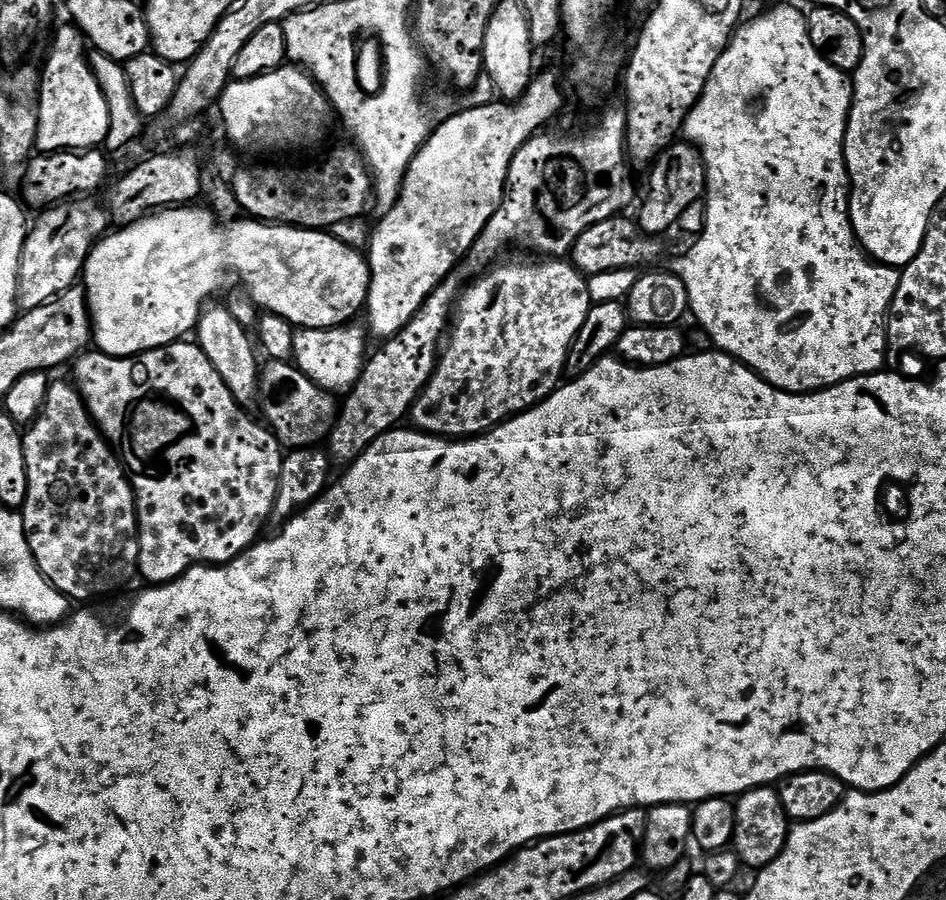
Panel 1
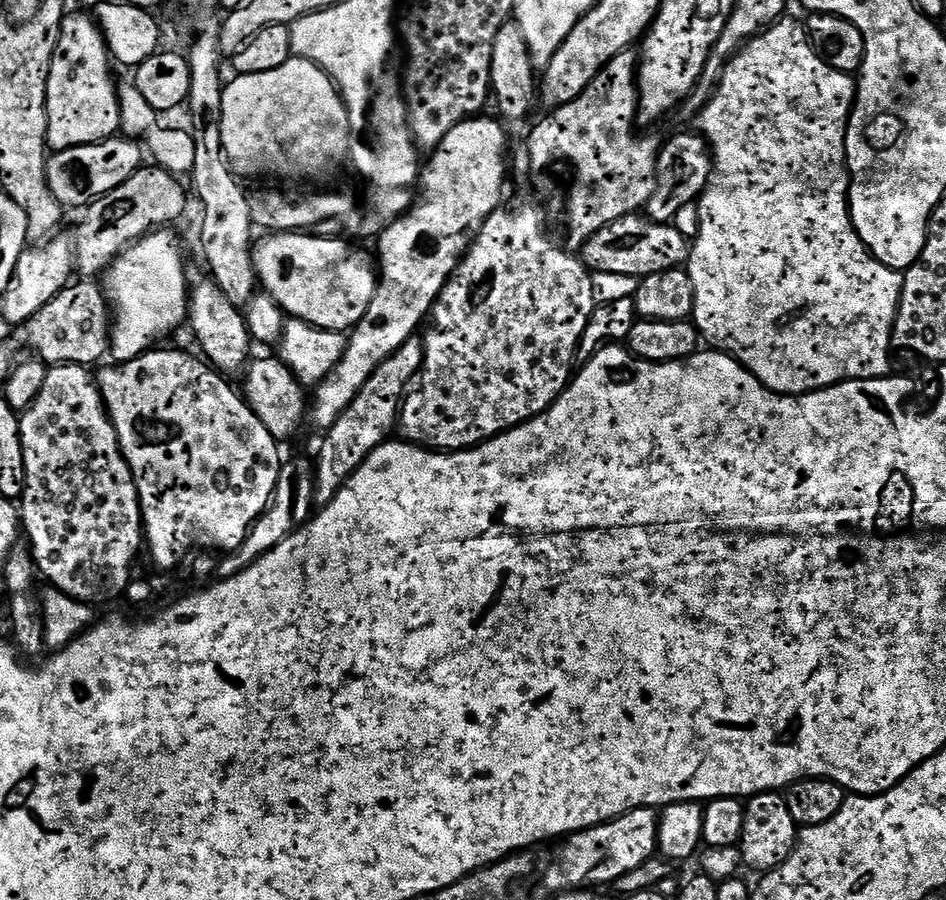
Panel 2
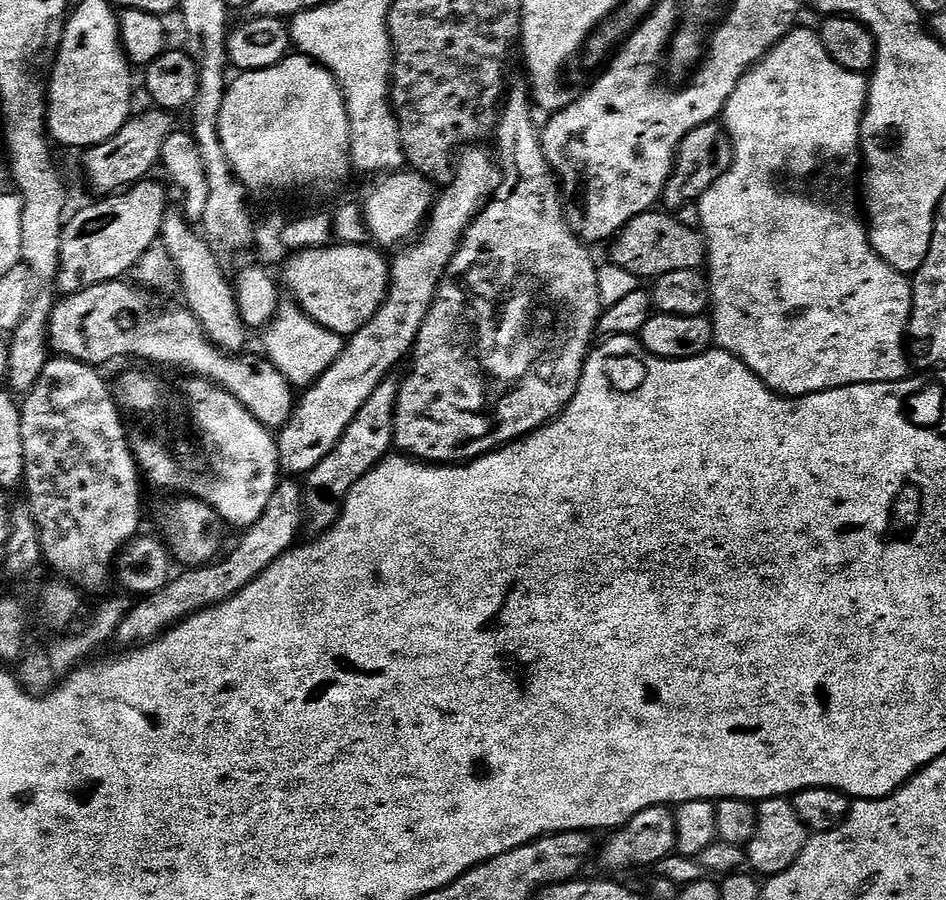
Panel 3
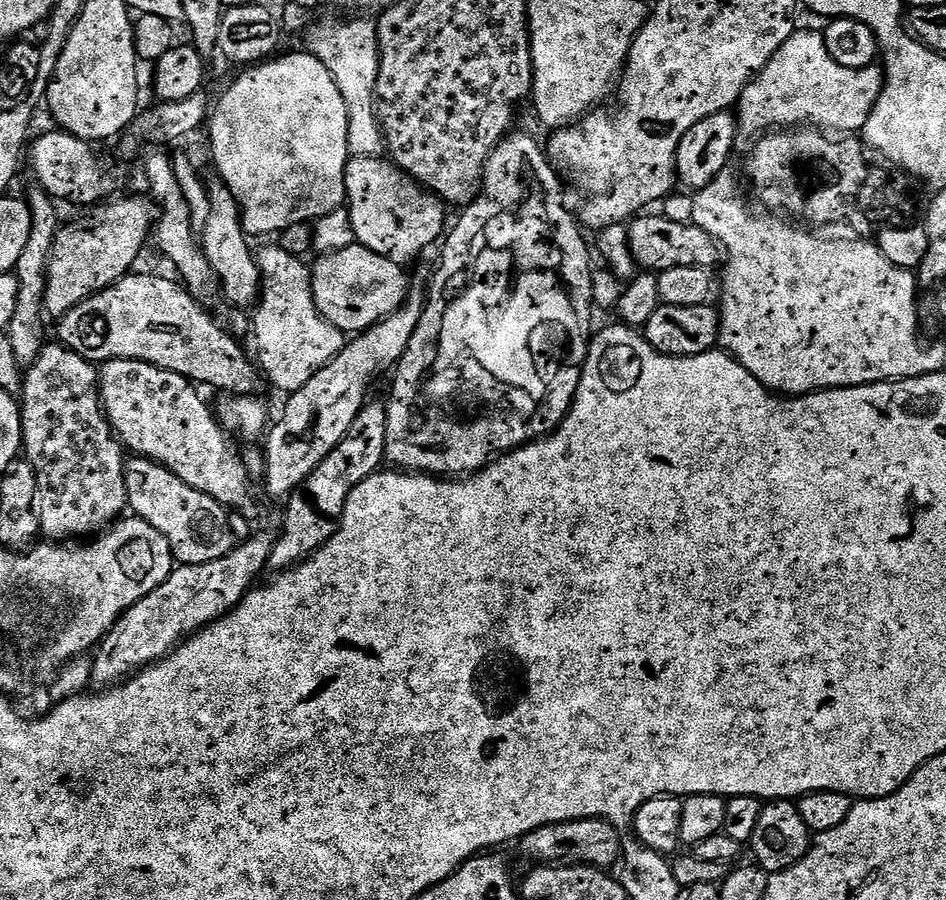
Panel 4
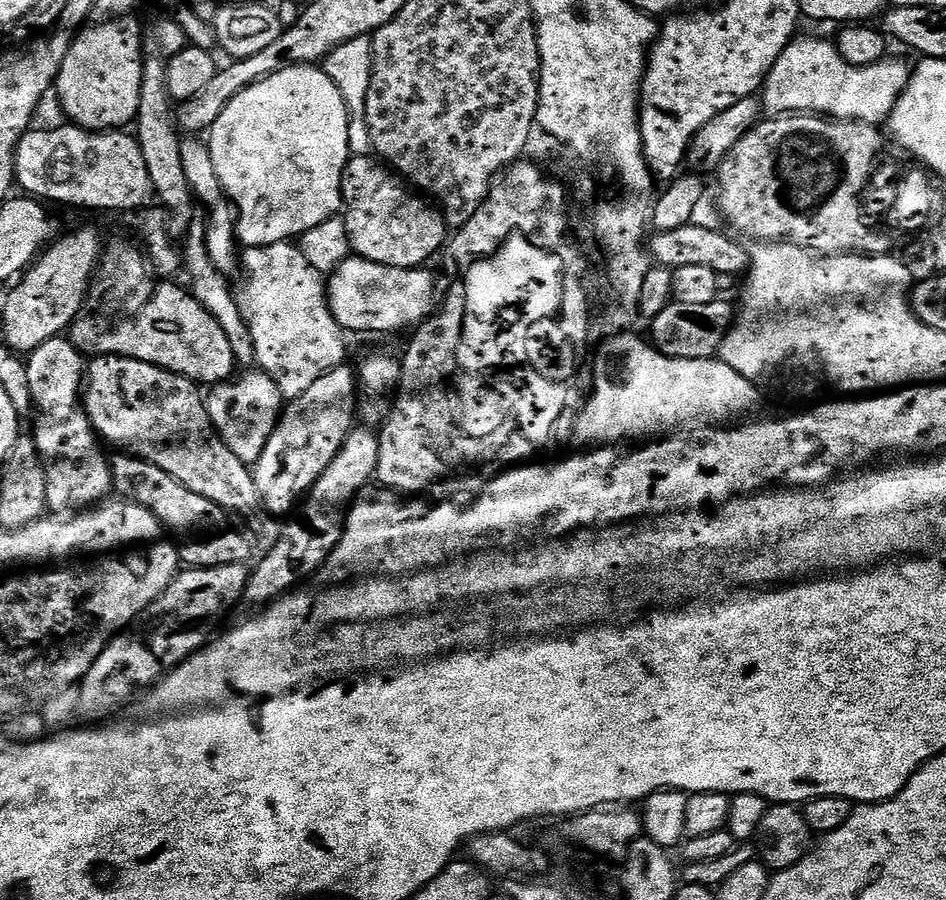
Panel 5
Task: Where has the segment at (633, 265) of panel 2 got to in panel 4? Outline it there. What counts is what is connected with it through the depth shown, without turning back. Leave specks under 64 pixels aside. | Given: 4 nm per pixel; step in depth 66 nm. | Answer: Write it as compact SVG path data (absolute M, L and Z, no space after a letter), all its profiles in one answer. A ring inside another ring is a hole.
M641 214L627 225L628 237L626 243L629 250L632 251L632 257L636 260L637 269L643 270L648 274L659 274L666 270L678 270L680 266L698 266L699 268L715 269L722 260L722 249L716 243L716 239L706 230L702 230L696 224L684 224L678 218L672 220L668 216L648 216L652 214Z

